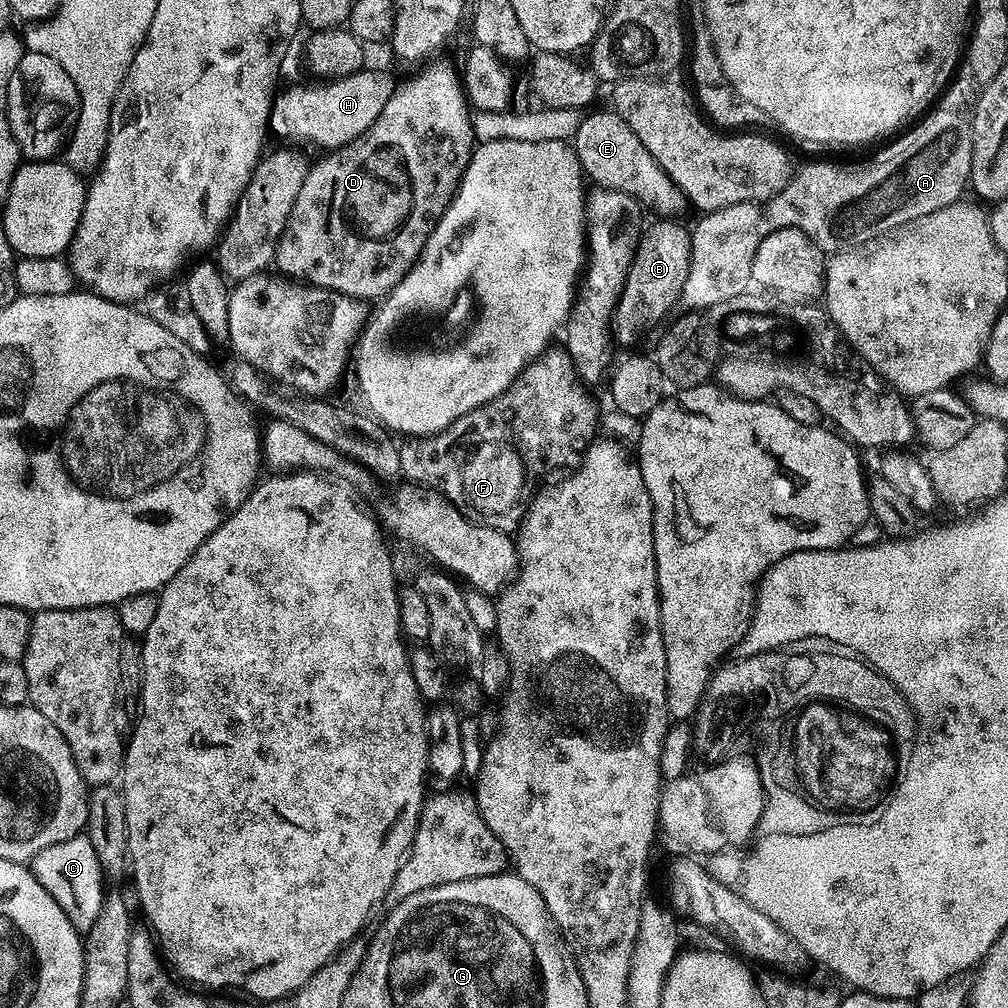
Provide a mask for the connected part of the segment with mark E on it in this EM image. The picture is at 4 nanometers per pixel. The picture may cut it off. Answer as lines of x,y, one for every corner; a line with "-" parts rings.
615,110
585,115
576,131
574,147
583,175
593,185
624,192
643,207
645,204
653,208
660,218
680,218
684,211
689,211
690,205
680,187
668,177
662,166
658,166
654,154
642,146
638,134
630,130
630,126

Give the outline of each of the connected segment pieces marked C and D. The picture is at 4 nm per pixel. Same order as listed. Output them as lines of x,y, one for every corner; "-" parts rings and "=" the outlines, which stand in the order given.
81,834
66,838
66,842
54,842
46,846
46,850
38,850
30,867
42,890
46,890
46,894
50,894
50,898
54,898
58,906
62,906
74,930
86,934
90,926
94,926
94,918
98,916
106,891
105,874
100,869
97,855
94,854
94,846
90,846
90,838
=
428,64
417,76
410,77
405,84
397,83
394,94
390,94
390,102
382,106
382,114
374,118
374,122
364,131
363,136
354,138
349,144
341,144
340,147
331,149
324,154
328,156
322,157
317,164
315,161
309,167
305,181
302,182
302,188
294,200
293,209
290,210
284,232
276,244
275,267
280,267
279,271
293,281
307,282
315,288
329,288
365,302
372,302
375,296
377,298
387,296
392,289
400,285
404,276
415,266
416,259
419,258
420,252
423,251
426,242
432,236
432,231
436,228
436,223
440,221
445,210
448,209
448,204
456,196
456,187
460,185
462,174
470,162
474,145
477,143
476,135
472,132
473,119
457,65
455,68
452,64

